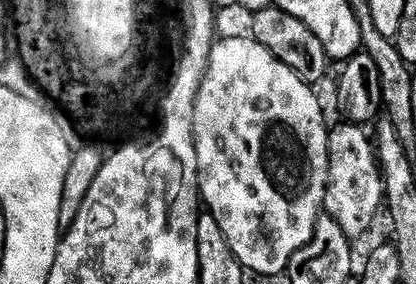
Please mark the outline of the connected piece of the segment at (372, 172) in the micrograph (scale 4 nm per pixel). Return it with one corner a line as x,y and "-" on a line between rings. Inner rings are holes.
338,121
329,128
328,185
326,186
325,214
337,221
351,241
358,241
374,227
378,210
384,207
382,168
378,165
375,144
366,136
367,128
357,123

